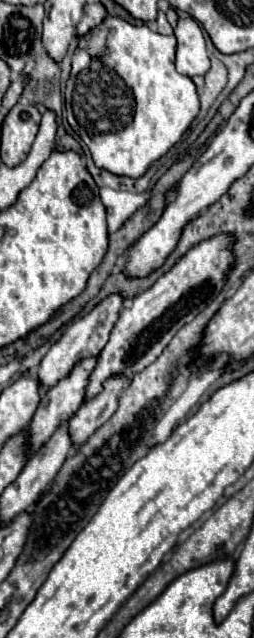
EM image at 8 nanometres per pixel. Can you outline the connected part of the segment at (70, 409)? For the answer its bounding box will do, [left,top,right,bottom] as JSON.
[31,359,97,457]

